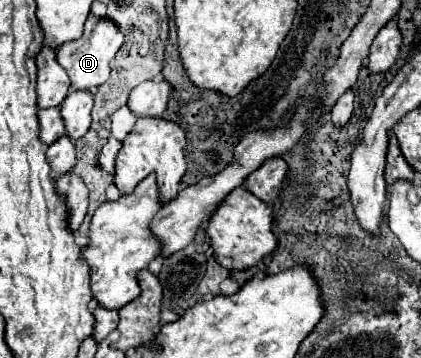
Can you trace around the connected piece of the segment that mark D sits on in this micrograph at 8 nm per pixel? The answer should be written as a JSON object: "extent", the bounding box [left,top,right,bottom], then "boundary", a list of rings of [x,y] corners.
{"extent":[57,16,125,90],"boundary":[[[89,16],[85,22],[85,32],[79,40],[67,42],[57,50],[57,62],[67,70],[69,78],[71,78],[71,86],[77,90],[93,90],[99,88],[101,84],[105,84],[109,80],[111,74],[111,60],[115,58],[117,50],[121,48],[125,36],[123,32],[115,26],[115,22],[111,22],[109,18],[97,18],[97,16]]]}

